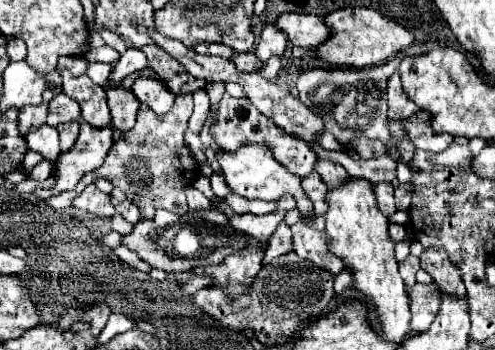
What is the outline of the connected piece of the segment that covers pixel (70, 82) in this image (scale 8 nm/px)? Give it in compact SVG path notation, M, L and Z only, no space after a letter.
M62 71L62 91L80 105L86 123L98 129L110 125L112 117L106 105L106 91L100 85L94 85L88 75L72 77L68 71Z

